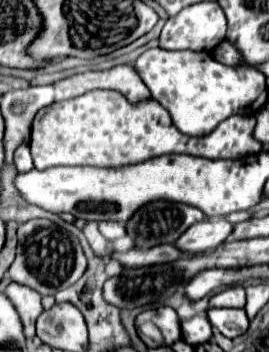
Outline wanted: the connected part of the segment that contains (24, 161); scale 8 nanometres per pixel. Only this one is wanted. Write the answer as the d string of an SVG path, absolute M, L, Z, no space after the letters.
M24 142L24 146L20 146L20 150L16 150L16 170L28 172L32 168L34 168L34 164L32 164L32 158L30 158L30 150L28 150L28 144Z

